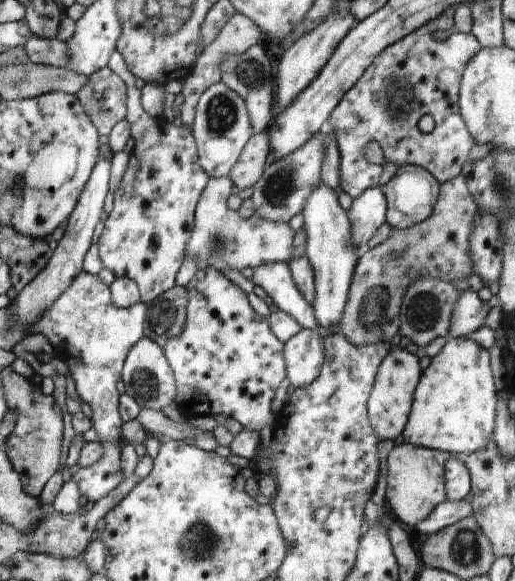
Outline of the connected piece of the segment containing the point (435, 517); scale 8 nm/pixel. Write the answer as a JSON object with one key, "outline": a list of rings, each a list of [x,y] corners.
{"outline":[[[445,499],[445,501],[441,502],[439,505],[436,505],[431,515],[429,515],[427,519],[421,520],[416,528],[417,531],[425,533],[425,535],[431,535],[471,515],[473,515],[473,513],[470,502],[464,499],[458,502]]]}

